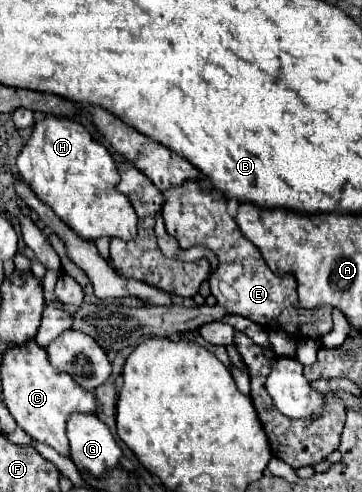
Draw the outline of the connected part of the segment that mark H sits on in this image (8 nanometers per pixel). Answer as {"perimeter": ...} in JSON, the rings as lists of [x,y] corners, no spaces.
{"perimeter":[[[46,115],[36,121],[32,137],[16,157],[18,177],[38,193],[38,199],[46,203],[78,237],[96,241],[100,237],[130,241],[136,235],[136,213],[124,209],[126,197],[116,191],[120,179],[118,169],[108,149],[96,141],[84,125]]]}

